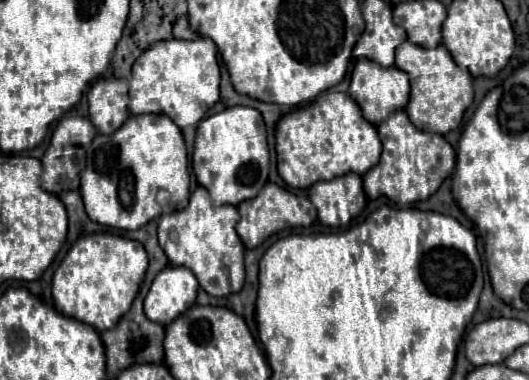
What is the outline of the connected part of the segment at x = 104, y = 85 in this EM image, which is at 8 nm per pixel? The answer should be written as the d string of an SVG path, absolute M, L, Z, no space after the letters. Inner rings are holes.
M110 77L110 79L98 79L88 89L88 119L96 127L100 135L110 135L122 121L130 117L128 113L128 81L124 77Z

